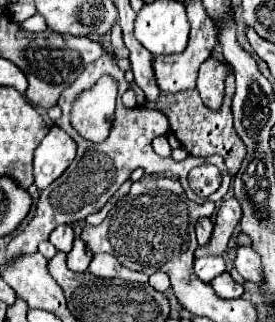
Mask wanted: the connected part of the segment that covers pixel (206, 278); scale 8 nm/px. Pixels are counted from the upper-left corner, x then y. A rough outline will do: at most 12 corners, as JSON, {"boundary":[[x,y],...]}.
{"boundary":[[223,257],[195,259],[195,275],[209,283],[225,271]]}

